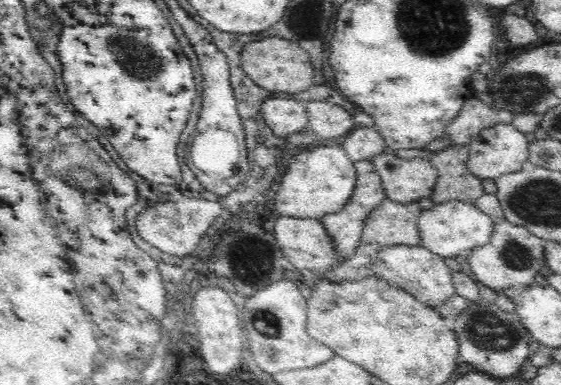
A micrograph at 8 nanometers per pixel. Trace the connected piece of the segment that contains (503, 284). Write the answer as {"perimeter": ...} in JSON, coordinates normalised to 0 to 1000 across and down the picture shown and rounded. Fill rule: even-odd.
{"perimeter":[[[888,569],[882,579],[873,629],[831,660],[843,722],[889,758],[913,745],[932,748],[954,732],[954,714],[971,696],[971,623],[954,613],[943,595],[911,582],[900,569]]]}

